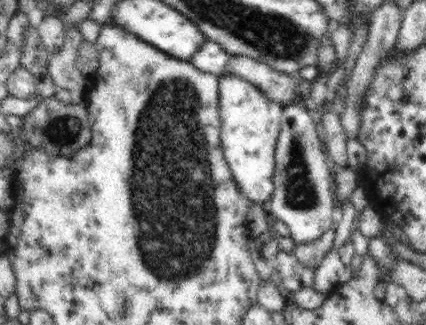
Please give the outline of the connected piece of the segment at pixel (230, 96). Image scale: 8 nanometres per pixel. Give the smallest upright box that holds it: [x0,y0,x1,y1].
[219,75,283,203]

